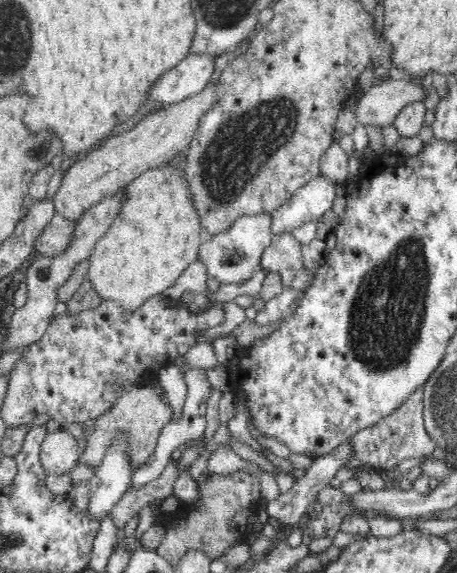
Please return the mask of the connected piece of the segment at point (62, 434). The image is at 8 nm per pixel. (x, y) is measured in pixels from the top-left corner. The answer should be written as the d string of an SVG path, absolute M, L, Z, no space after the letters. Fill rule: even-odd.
M63 428L46 433L40 445L40 462L46 475L60 477L69 472L82 453L75 436Z

